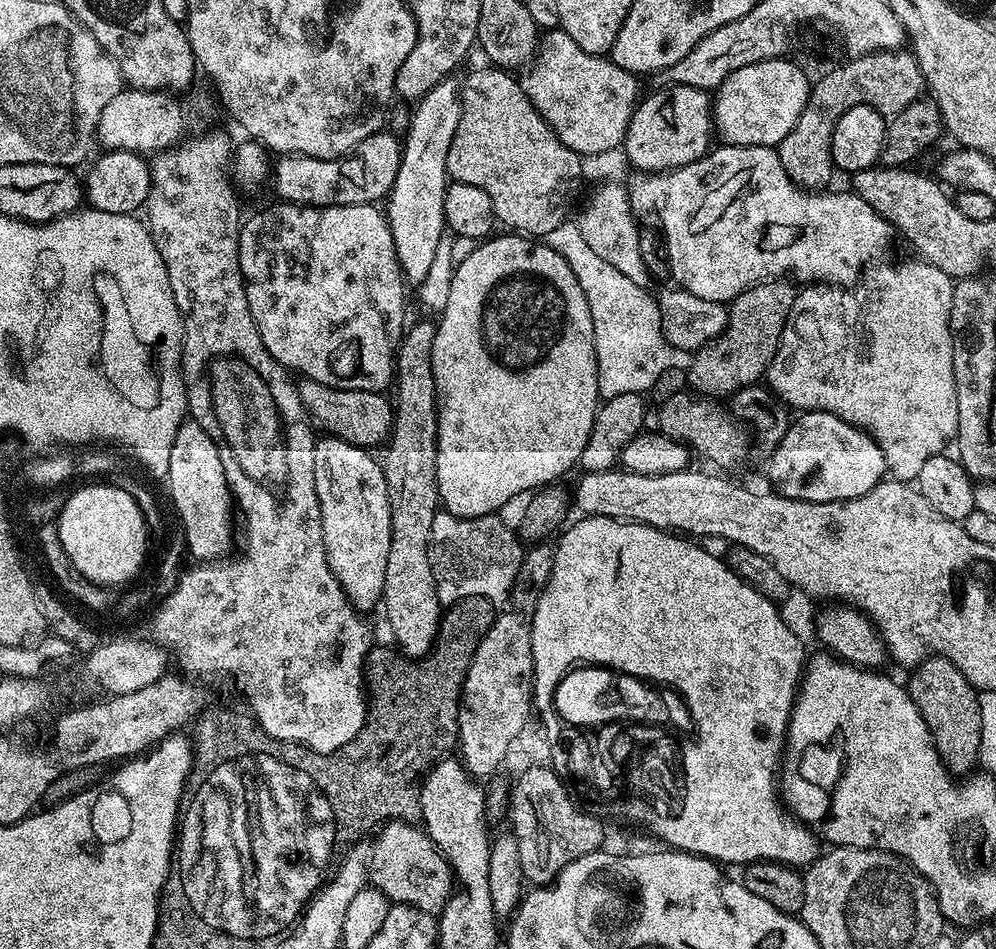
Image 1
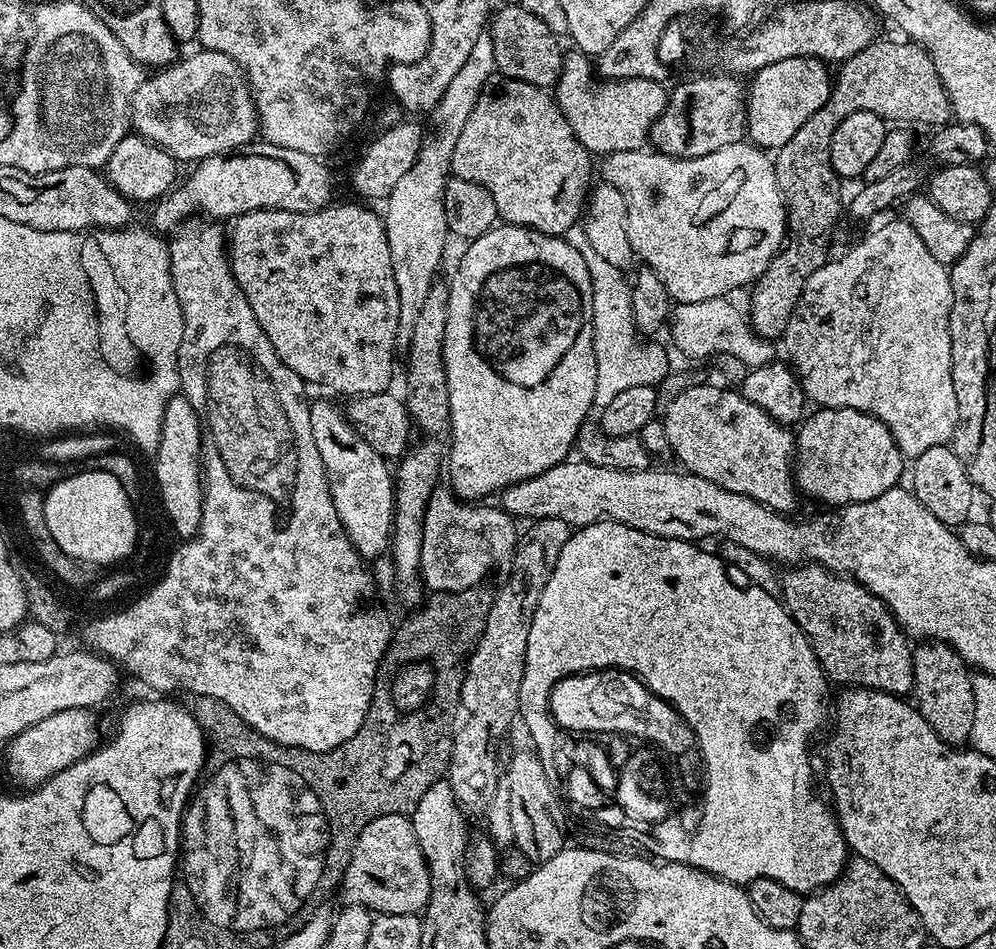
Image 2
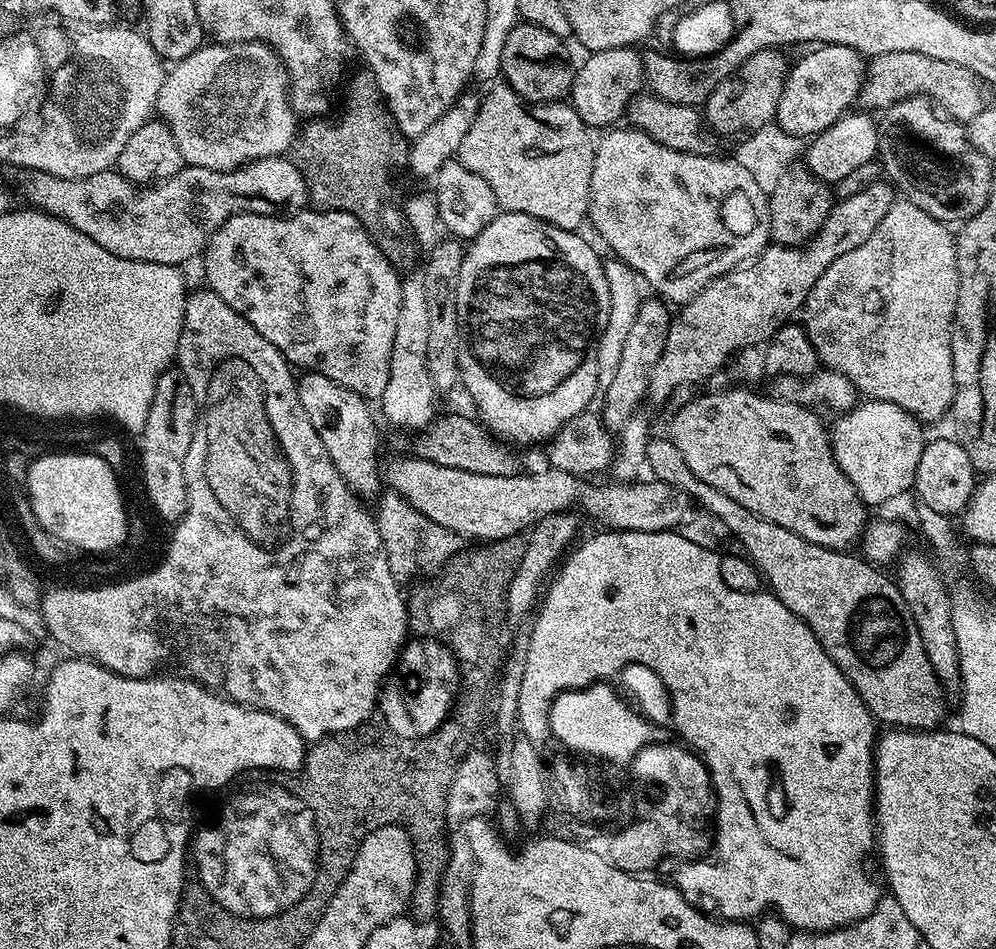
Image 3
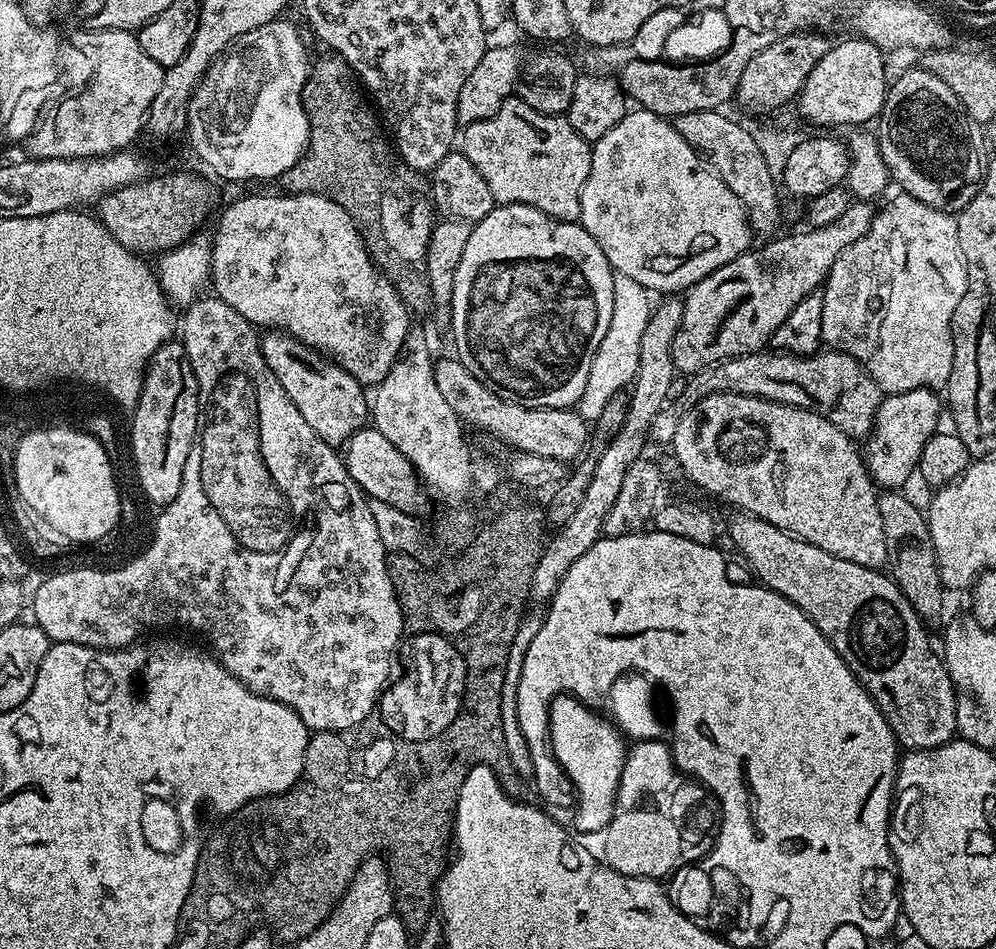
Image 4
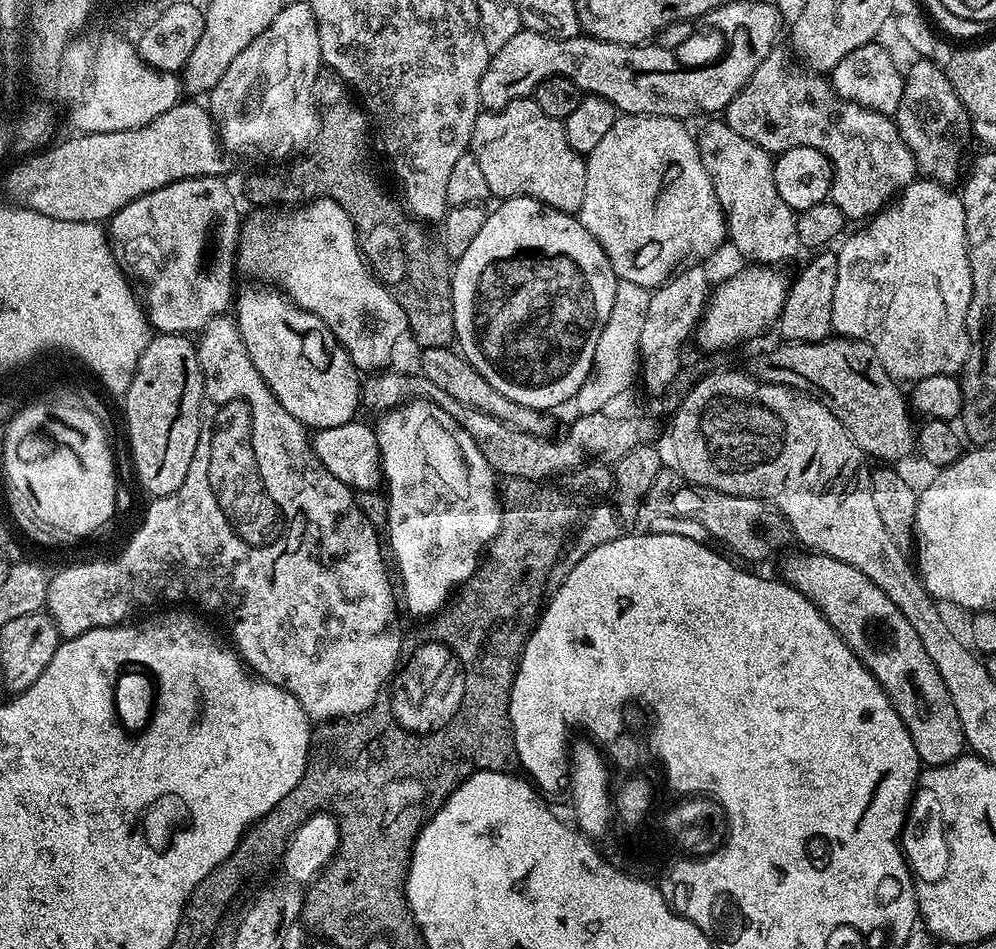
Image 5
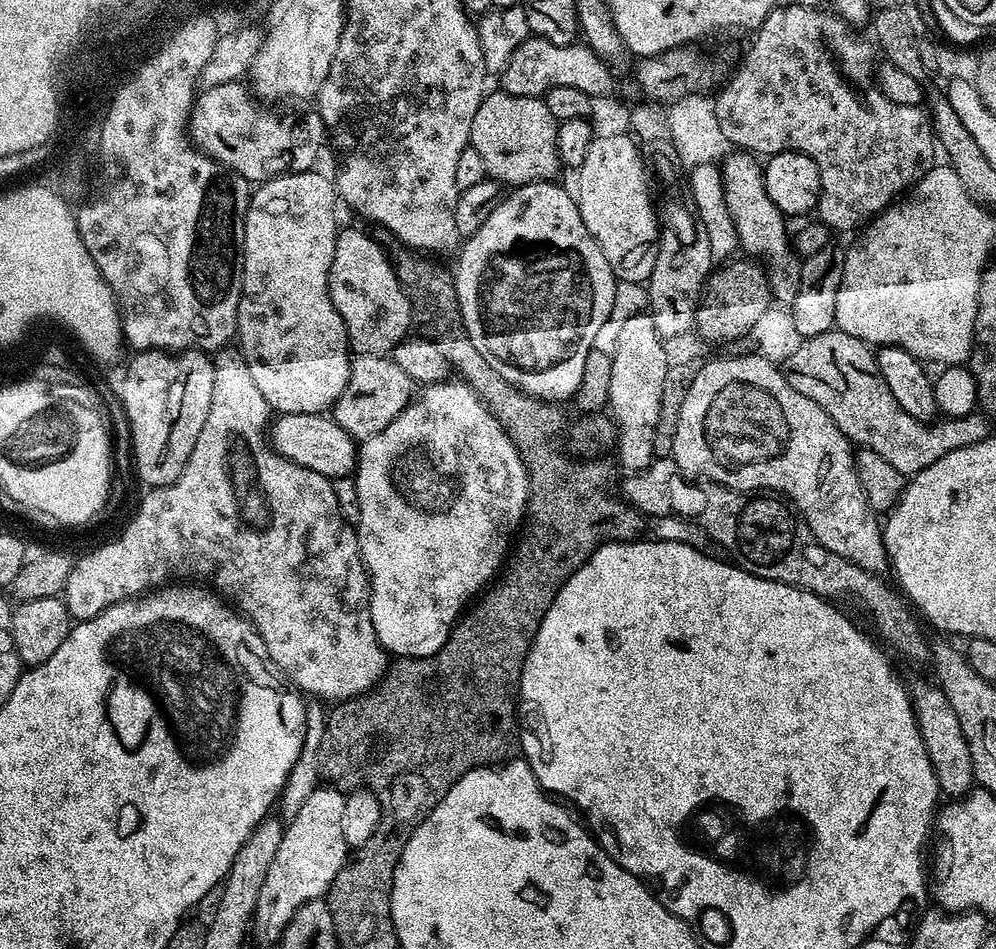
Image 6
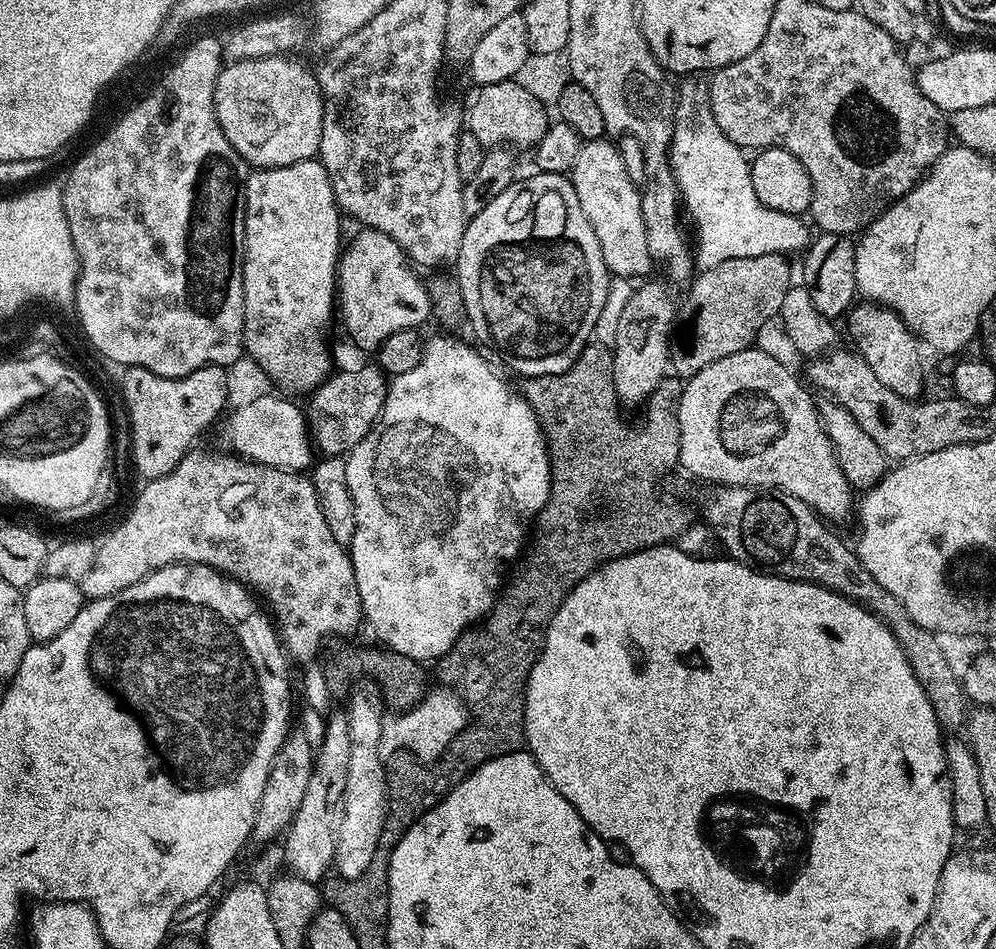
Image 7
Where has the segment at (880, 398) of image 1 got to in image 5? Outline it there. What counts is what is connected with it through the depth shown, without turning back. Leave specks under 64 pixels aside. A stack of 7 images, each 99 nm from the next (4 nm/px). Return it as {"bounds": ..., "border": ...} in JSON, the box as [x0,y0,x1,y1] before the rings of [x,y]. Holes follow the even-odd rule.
{"bounds":[833,178,972,382],"border":[[[916,178],[860,227],[864,226],[836,252],[838,282],[834,282],[833,333],[868,345],[886,374],[897,382],[959,373],[968,357],[964,319],[972,297],[963,199],[934,180]]]}

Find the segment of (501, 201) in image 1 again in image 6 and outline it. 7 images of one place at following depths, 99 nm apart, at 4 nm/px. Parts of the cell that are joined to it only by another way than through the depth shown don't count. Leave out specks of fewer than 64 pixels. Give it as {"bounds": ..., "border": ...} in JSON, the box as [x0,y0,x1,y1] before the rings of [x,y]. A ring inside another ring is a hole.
{"bounds":[470,90,562,186],"border":[[[503,90],[489,91],[478,106],[478,114],[474,114],[474,122],[470,126],[470,146],[478,150],[482,162],[486,162],[486,170],[491,179],[500,181],[504,186],[533,184],[539,180],[555,181],[562,172],[560,155],[556,149],[558,138],[558,121],[554,114],[544,105],[538,96],[515,96]]]}

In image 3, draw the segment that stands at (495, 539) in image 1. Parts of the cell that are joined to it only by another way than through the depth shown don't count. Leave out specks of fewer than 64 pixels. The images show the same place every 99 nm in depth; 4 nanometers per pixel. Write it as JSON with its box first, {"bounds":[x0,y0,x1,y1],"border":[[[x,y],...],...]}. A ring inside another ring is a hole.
{"bounds":[378,489,462,580],"border":[[[385,489],[383,496],[384,509],[378,512],[380,537],[386,550],[386,558],[390,562],[390,570],[396,577],[404,579],[405,576],[408,580],[420,575],[426,576],[424,578],[431,577],[439,573],[448,561],[461,551],[462,540],[458,533],[438,526],[416,508],[411,507],[408,500],[402,499],[401,495],[392,489]]]}

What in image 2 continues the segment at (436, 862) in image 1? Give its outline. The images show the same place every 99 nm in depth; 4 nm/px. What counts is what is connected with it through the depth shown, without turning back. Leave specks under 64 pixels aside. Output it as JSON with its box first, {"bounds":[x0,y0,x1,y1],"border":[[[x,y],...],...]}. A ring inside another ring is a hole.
{"bounds":[342,812,432,914],"border":[[[395,812],[374,818],[360,832],[356,845],[352,847],[352,856],[348,860],[348,868],[344,872],[342,893],[348,904],[360,904],[372,914],[410,914],[423,913],[430,898],[432,879],[428,873],[428,859],[418,846],[418,838],[414,834],[414,826],[407,815]]]}

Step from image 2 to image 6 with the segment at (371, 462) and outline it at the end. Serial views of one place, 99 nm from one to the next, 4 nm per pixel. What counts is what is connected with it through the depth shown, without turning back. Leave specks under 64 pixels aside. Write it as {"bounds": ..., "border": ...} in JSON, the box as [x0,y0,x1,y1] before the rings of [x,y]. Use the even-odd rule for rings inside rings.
{"bounds":[235,170,352,414],"border":[[[320,170],[306,172],[288,172],[284,176],[276,176],[273,180],[257,183],[251,189],[248,197],[248,209],[244,215],[244,247],[242,259],[242,282],[240,283],[240,301],[238,302],[238,318],[236,319],[235,339],[240,340],[239,355],[246,362],[250,375],[254,377],[254,383],[262,398],[266,398],[269,409],[276,414],[324,414],[333,407],[333,404],[346,389],[347,379],[350,378],[352,360],[350,359],[350,345],[348,331],[342,322],[342,314],[334,306],[334,302],[328,293],[328,275],[334,262],[334,250],[336,249],[336,204],[338,205],[338,193],[333,181],[328,180],[320,173]]]}

